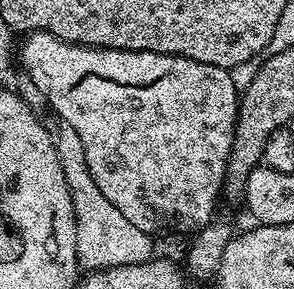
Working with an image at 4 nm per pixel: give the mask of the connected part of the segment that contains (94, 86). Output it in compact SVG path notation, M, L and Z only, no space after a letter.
M30 32L22 40L25 41L21 44L21 64L25 67L25 72L29 75L30 82L45 95L46 102L61 115L61 117L59 117L60 123L72 126L75 130L75 134L79 134L80 140L83 141L83 158L87 158L87 170L91 170L91 178L95 180L95 186L99 186L99 191L103 194L103 198L107 198L107 202L111 202L111 206L115 206L115 210L119 210L119 214L123 214L123 218L127 218L127 222L131 222L131 226L139 226L139 230L150 234L158 234L157 232L189 232L188 234L196 234L201 228L207 227L215 216L213 207L217 204L217 196L219 200L223 192L225 167L227 166L227 158L231 154L233 127L237 121L239 89L235 86L235 82L232 81L230 69L211 66L203 62L195 62L194 60L183 58L182 56L168 56L167 54L155 54L154 52L124 52L123 50L115 50L114 48L85 48L82 44L65 44L63 41L55 39L55 37L46 32Z

